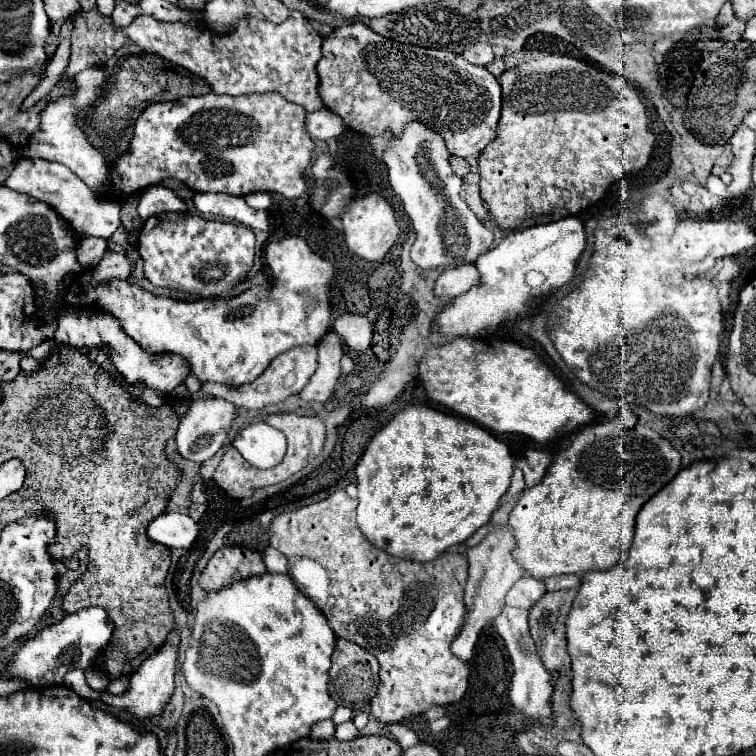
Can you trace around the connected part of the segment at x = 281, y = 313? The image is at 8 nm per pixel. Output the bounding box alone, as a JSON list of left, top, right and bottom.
[64,237,332,387]

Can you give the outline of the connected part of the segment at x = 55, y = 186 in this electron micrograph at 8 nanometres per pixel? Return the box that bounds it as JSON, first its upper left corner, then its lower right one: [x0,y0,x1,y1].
[6,159,120,239]

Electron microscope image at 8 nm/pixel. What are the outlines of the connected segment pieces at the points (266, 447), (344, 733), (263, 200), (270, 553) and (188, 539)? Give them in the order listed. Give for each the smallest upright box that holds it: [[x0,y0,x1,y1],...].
[[232,423,286,469],[334,721,360,741],[244,193,270,209],[264,547,288,573],[146,513,198,547]]

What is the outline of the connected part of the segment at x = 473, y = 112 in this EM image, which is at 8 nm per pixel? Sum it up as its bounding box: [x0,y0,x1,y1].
[318,23,502,159]

